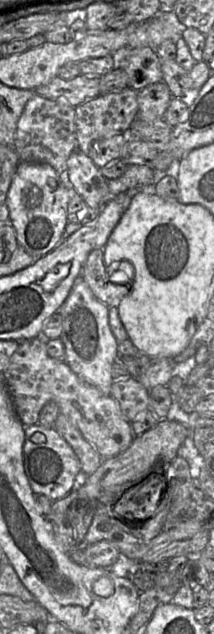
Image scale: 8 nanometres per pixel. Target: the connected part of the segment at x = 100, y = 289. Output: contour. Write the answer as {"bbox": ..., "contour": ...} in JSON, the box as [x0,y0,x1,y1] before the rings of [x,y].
{"bbox":[80,249,129,307],"contour":[[[94,249],[88,255],[80,276],[90,287],[94,296],[108,307],[118,307],[120,301],[129,294],[128,285],[110,283],[104,266],[104,250]]]}

